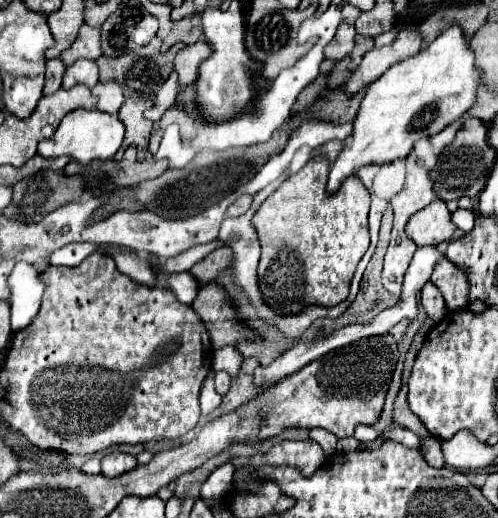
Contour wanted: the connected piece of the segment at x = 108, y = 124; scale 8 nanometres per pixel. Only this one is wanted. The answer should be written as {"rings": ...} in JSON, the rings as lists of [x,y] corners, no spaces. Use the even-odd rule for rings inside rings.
{"rings":[[[74,109],[74,113],[68,113],[56,133],[50,139],[42,139],[38,145],[38,153],[42,157],[60,157],[70,155],[74,161],[86,165],[92,159],[112,159],[114,153],[120,149],[124,141],[124,123],[110,113],[98,111],[98,109]]]}

